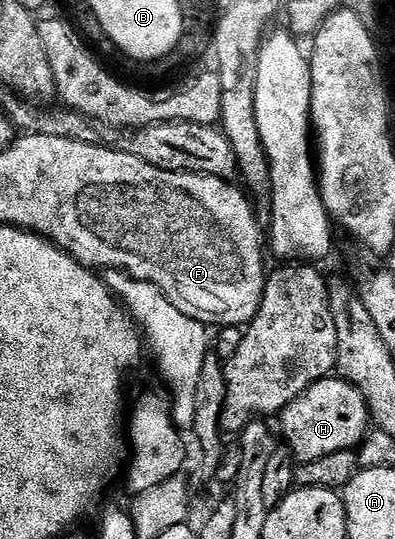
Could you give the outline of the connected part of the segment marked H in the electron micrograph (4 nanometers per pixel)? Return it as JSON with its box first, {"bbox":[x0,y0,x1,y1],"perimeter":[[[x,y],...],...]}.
{"bbox":[277,374,371,464],"perimeter":[[[332,374],[325,380],[318,380],[296,400],[289,402],[277,423],[283,427],[283,436],[288,440],[286,443],[291,455],[299,464],[304,464],[313,462],[313,458],[325,458],[325,454],[337,454],[337,450],[350,452],[358,449],[367,437],[371,415],[361,390],[348,380]]]}

